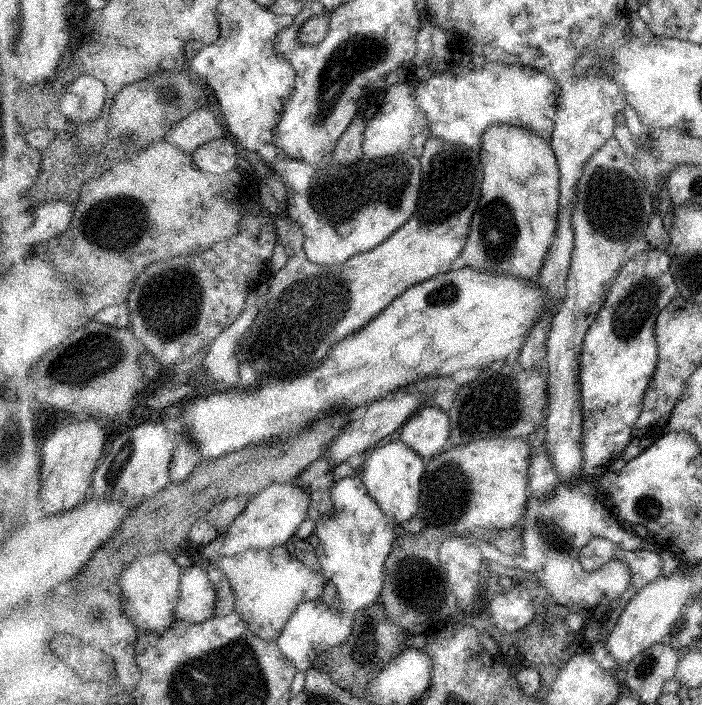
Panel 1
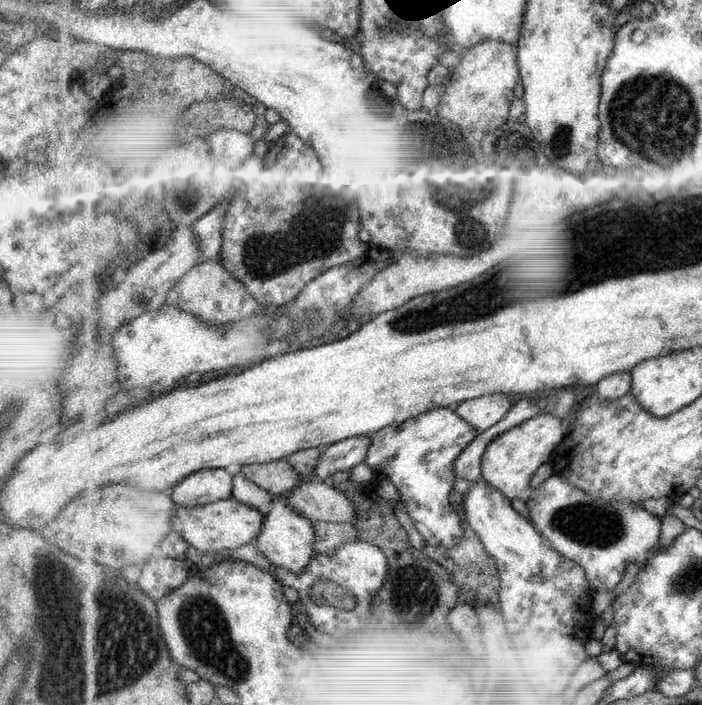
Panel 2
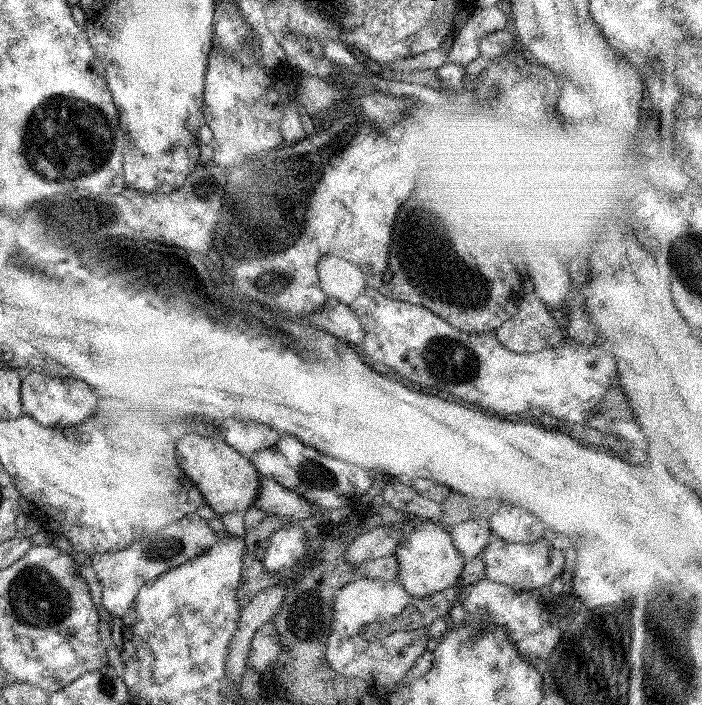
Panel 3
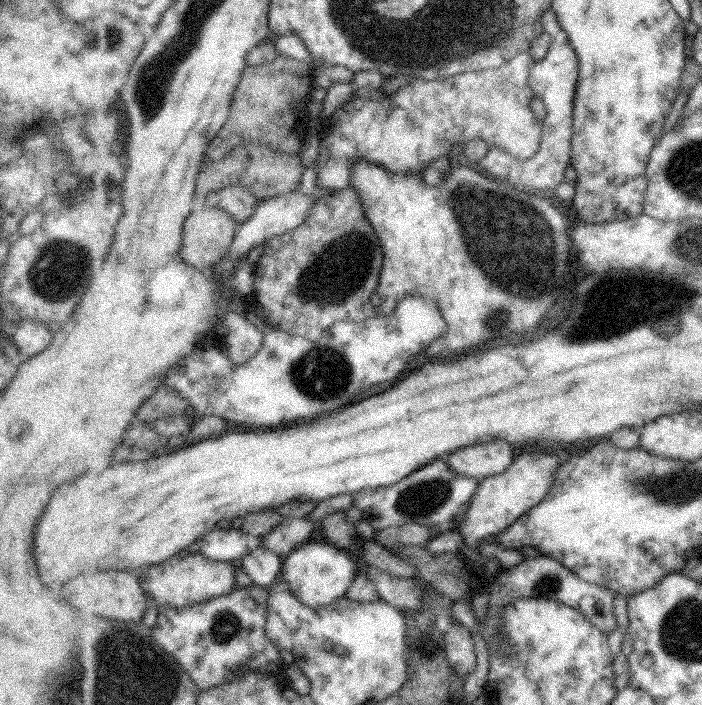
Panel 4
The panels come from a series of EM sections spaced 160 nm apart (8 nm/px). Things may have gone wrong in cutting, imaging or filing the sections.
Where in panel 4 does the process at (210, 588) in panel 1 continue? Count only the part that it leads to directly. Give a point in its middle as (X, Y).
(320, 572)

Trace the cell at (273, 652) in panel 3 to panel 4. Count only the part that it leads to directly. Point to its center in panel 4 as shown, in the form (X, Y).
(460, 650)

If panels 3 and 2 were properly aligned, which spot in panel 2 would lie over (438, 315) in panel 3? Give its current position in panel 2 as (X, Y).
(311, 274)

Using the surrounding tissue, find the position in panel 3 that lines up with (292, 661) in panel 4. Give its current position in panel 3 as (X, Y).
(434, 640)

